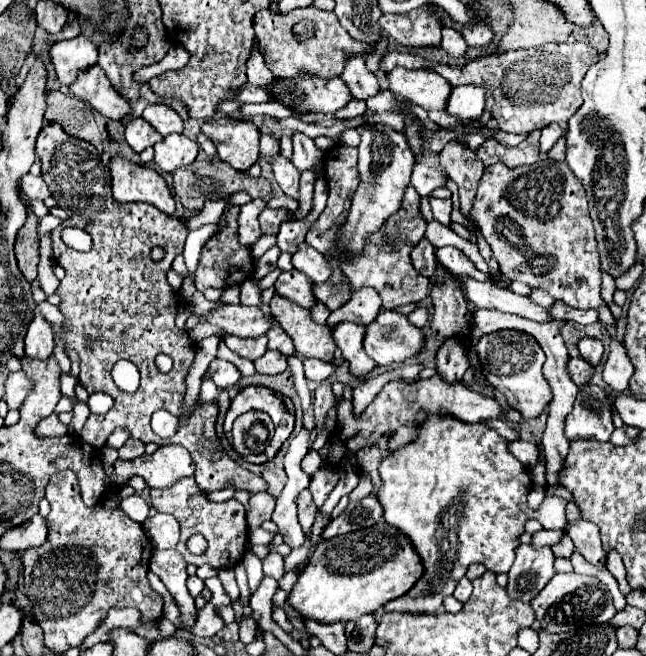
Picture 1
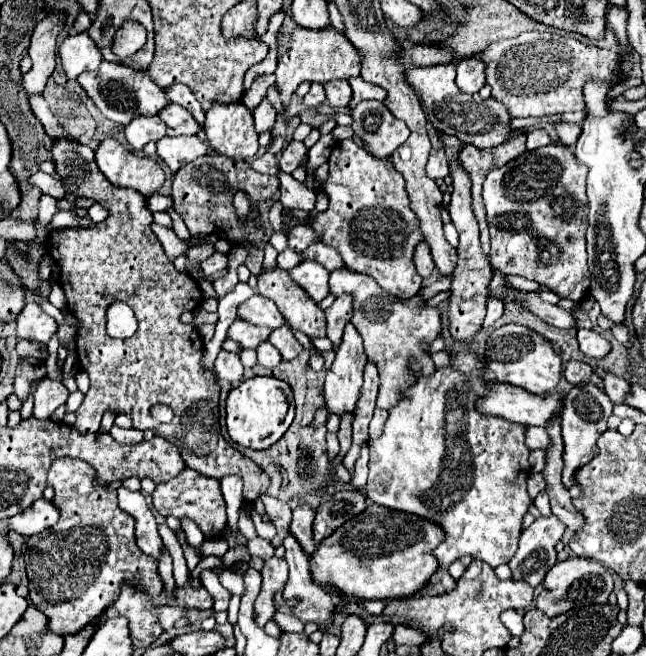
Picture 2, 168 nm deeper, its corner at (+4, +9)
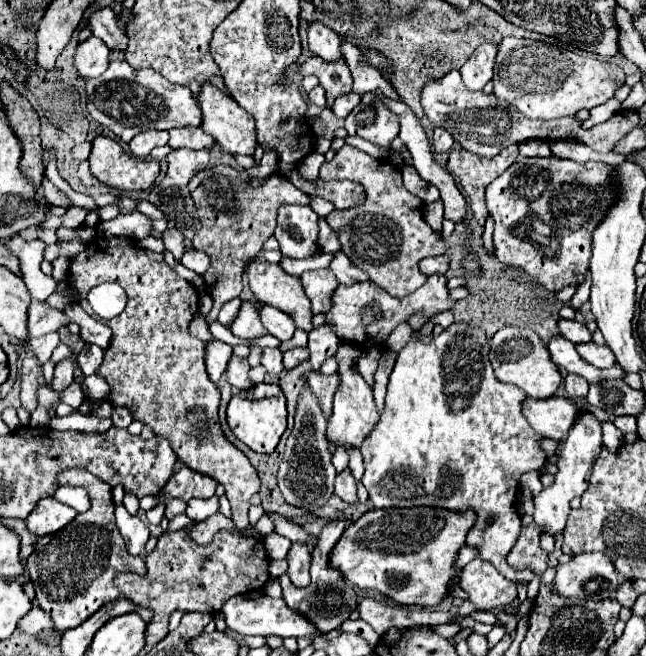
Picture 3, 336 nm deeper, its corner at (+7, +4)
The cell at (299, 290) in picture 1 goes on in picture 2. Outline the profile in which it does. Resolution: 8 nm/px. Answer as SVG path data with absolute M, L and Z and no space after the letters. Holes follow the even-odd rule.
M303 261L301 265L293 267L289 271L289 275L293 277L293 281L297 285L301 285L309 297L315 299L315 303L319 303L321 299L325 299L329 295L329 271L325 267L321 267L321 263L317 261Z

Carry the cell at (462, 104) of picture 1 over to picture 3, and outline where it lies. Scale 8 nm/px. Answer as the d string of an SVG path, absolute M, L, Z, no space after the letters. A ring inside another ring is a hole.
M482 44L470 60L460 68L462 82L468 90L482 90L492 80L492 68L496 58L496 46L494 44Z

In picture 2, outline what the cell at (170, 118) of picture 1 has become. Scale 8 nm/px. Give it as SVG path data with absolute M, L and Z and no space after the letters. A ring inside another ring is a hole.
M169 105L159 113L159 117L167 123L167 133L171 137L197 135L201 131L201 125L195 121L195 117L181 105Z

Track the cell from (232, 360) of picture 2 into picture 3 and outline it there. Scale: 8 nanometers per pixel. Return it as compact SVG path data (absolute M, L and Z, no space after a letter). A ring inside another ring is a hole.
M238 356L230 358L226 368L226 378L234 390L246 390L252 386L252 382L248 380L248 370L250 370L248 360L242 360Z

